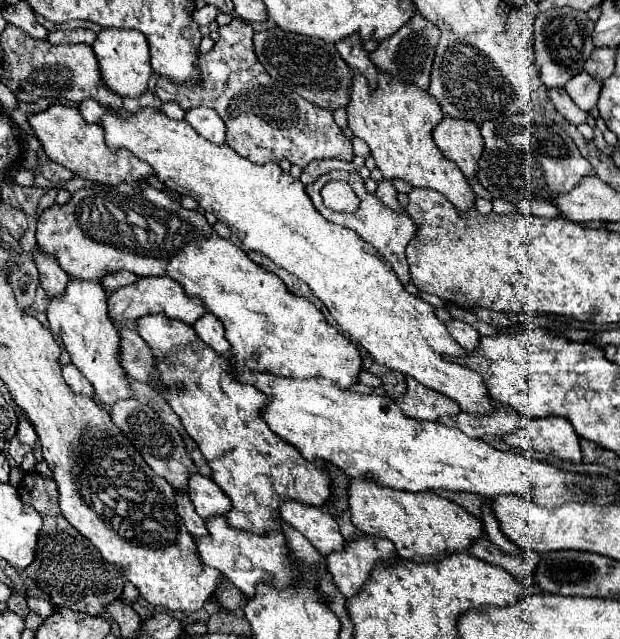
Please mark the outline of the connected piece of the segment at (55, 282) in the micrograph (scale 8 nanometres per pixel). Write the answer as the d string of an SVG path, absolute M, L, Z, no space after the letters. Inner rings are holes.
M40 250L34 252L34 262L36 262L36 268L40 272L40 284L46 292L46 296L48 298L64 296L68 276L64 274L64 270L60 270L58 262L54 258L50 258L48 254L42 254Z

